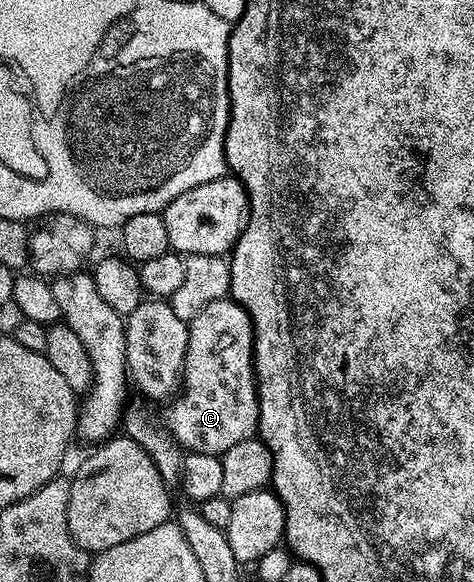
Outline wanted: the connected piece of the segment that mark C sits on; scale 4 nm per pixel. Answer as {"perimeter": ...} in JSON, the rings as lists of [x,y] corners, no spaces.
{"perimeter":[[[225,299],[206,303],[206,307],[202,307],[202,311],[187,322],[187,327],[189,341],[182,388],[171,402],[173,405],[165,411],[164,417],[162,415],[162,424],[182,450],[223,455],[234,447],[234,443],[242,443],[253,437],[260,423],[260,401],[256,397],[256,371],[252,363],[252,320],[236,301]]]}

